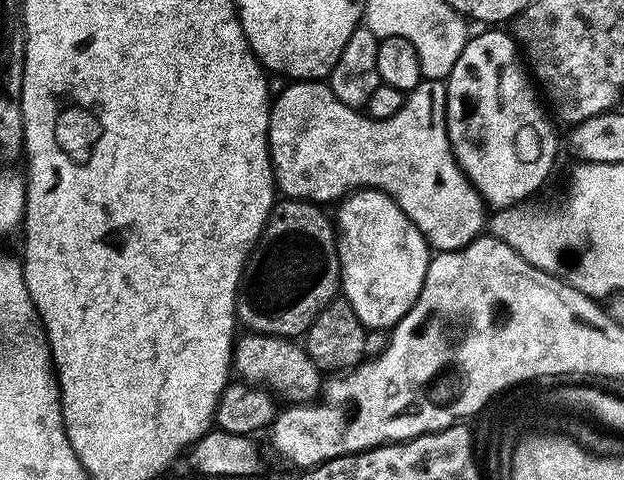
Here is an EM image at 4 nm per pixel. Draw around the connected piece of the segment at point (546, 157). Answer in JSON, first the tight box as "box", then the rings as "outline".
{"box":[445,28,559,211],"outline":[[[503,28],[480,30],[483,30],[480,34],[472,33],[468,37],[465,52],[457,56],[457,64],[453,64],[453,72],[445,80],[447,135],[455,162],[463,169],[463,175],[471,181],[484,203],[496,211],[526,203],[530,194],[537,193],[546,184],[559,154],[559,138],[551,127],[552,119],[533,85],[532,75],[525,69],[514,37],[508,31],[506,34]]]}

